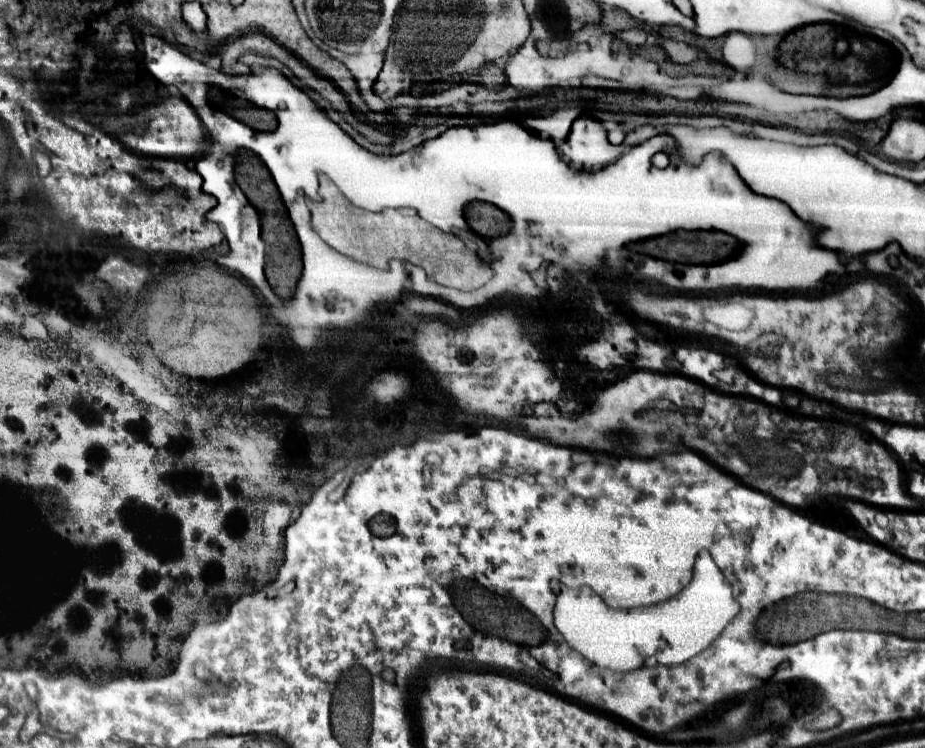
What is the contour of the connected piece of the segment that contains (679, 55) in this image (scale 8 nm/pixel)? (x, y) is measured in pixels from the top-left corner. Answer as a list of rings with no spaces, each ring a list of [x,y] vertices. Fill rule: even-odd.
[[[669,41],[669,47],[665,47],[665,51],[675,63],[691,63],[697,59],[697,49],[681,41]]]

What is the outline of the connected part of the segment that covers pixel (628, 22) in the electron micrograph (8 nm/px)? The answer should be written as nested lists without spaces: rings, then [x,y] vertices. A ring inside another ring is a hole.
[[[605,9],[605,11],[603,11],[603,17],[601,17],[601,23],[605,25],[605,29],[607,29],[609,33],[615,33],[615,31],[633,27],[633,19],[631,19],[629,13],[623,11],[623,9]]]

